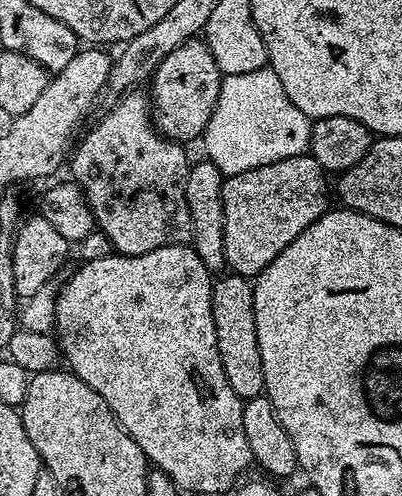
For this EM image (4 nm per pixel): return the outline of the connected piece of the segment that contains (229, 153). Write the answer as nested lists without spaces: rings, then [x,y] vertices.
[[[265,67],[221,80],[218,103],[202,144],[208,152],[205,153],[207,160],[212,161],[225,177],[233,177],[266,163],[278,163],[278,159],[305,156],[311,130],[312,121],[290,103],[290,95],[282,91],[278,75],[274,75],[271,67]]]

